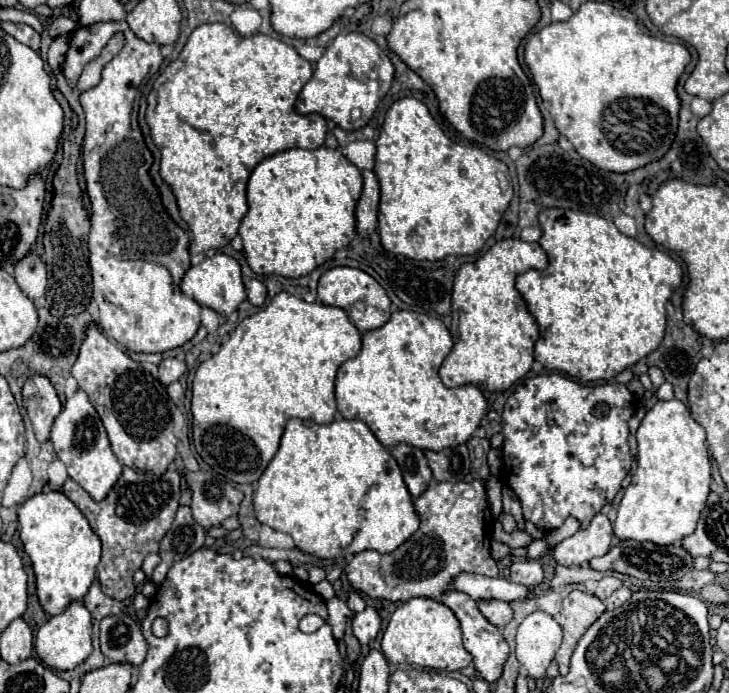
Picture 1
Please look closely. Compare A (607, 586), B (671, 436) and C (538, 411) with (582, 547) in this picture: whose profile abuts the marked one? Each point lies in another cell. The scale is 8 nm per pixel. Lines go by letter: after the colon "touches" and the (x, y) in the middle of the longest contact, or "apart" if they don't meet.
A: apart
B: touches (612, 531)
C: touches (591, 520)

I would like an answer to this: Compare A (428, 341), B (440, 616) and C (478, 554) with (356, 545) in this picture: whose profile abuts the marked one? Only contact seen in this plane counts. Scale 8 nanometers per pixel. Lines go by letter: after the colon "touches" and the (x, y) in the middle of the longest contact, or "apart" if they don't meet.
A: touches (367, 427)
B: apart
C: touches (401, 544)

